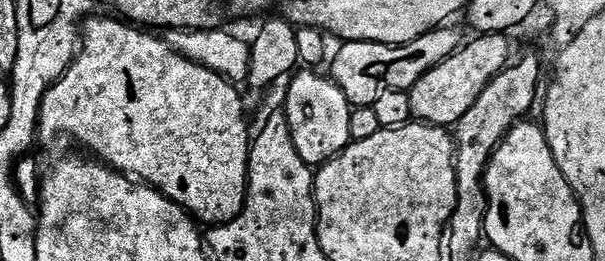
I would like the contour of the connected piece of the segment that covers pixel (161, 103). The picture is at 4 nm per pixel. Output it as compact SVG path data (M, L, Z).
M92 16L82 26L81 48L76 53L75 60L71 62L71 68L56 85L51 86L51 90L45 95L39 112L39 137L42 140L51 141L54 137L61 136L62 133L68 133L73 140L80 141L88 149L84 149L88 154L94 155L100 162L110 165L112 169L117 169L132 179L138 179L140 182L150 185L151 188L158 189L173 203L186 209L196 222L202 223L204 226L224 225L237 219L237 215L241 215L247 198L247 164L253 140L252 130L247 130L247 113L243 110L243 97L235 90L238 88L227 78L214 73L209 67L183 57L171 48L162 36L154 37L151 34L154 32L148 31L146 28L136 27L134 24L123 19L116 19L114 16L111 16L112 18L94 17Z

